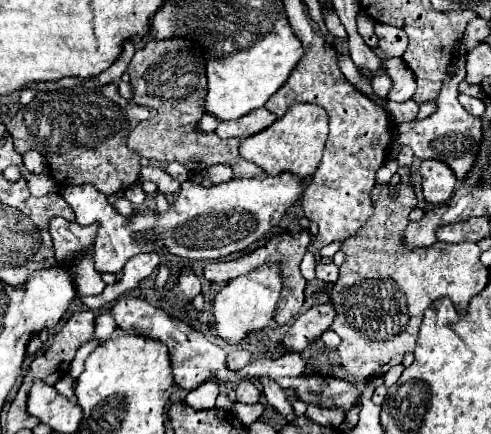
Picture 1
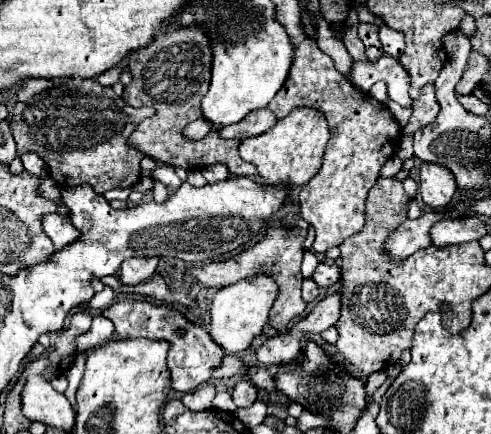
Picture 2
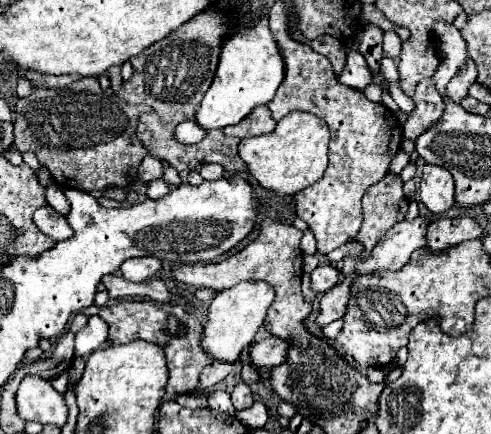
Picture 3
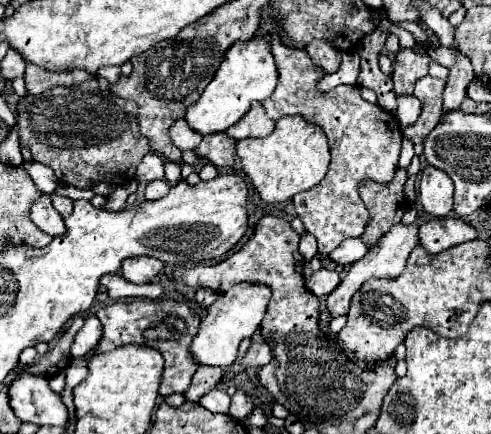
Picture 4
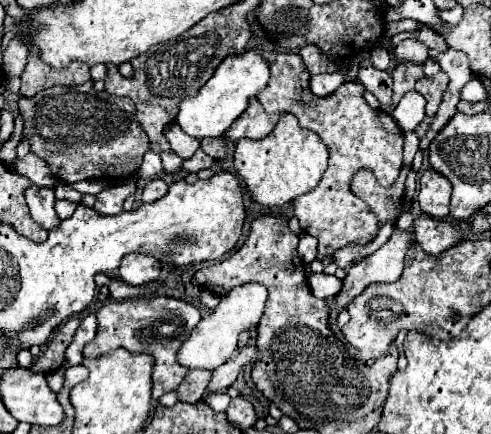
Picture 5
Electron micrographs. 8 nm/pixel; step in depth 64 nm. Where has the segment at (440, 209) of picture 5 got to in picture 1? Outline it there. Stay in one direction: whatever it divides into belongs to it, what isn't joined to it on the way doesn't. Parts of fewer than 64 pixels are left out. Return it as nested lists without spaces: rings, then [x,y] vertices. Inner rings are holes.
[[[422,160],[420,174],[424,180],[422,194],[424,194],[426,202],[430,202],[434,206],[442,206],[452,198],[458,180],[456,180],[454,172],[448,168],[448,164],[444,164],[440,160]]]

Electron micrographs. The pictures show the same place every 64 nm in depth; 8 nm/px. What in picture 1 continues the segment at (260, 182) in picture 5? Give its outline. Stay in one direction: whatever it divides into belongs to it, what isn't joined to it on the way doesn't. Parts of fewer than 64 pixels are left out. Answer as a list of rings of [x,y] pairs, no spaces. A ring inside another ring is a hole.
[[[294,104],[270,128],[254,136],[248,136],[240,144],[240,156],[248,162],[258,164],[268,176],[292,172],[294,176],[306,180],[316,172],[320,164],[326,136],[328,136],[328,116],[324,108],[314,104]]]

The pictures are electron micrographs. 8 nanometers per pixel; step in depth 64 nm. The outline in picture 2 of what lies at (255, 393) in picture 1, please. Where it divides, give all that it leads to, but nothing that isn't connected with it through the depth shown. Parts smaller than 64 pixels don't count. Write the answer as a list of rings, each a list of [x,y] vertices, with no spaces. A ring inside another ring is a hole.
[[[248,380],[238,382],[236,388],[234,388],[234,392],[232,392],[232,400],[234,400],[234,404],[238,408],[252,406],[256,402],[256,396],[258,396],[258,392],[256,392],[256,388]]]

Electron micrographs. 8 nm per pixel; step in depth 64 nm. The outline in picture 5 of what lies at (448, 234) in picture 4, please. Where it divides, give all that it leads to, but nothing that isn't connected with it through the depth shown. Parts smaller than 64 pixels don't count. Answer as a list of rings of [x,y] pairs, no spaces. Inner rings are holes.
[[[430,216],[416,218],[412,224],[412,234],[416,244],[420,244],[422,250],[432,256],[438,256],[462,240],[462,234],[450,222],[432,220]]]

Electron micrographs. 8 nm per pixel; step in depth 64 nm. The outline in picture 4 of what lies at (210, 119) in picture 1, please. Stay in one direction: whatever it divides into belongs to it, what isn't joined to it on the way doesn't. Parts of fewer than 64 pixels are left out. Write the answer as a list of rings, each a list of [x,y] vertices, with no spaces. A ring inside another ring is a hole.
[[[176,120],[170,130],[168,136],[172,140],[174,146],[178,146],[182,150],[182,160],[188,164],[196,164],[198,156],[196,156],[196,146],[200,144],[202,136],[196,136],[196,132],[192,132],[188,128],[188,124],[184,124],[184,120]]]

